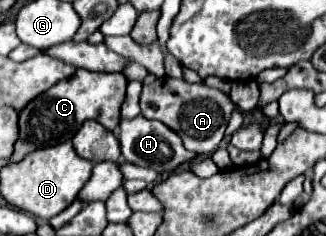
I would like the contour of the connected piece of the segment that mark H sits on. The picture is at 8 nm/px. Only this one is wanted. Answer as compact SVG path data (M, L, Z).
M136 116L132 120L120 122L120 146L122 146L122 156L128 162L136 166L144 166L144 168L154 168L158 174L172 172L180 164L192 162L198 156L194 152L188 152L182 146L182 138L174 130L170 130L166 124L158 120L148 120L144 116Z

